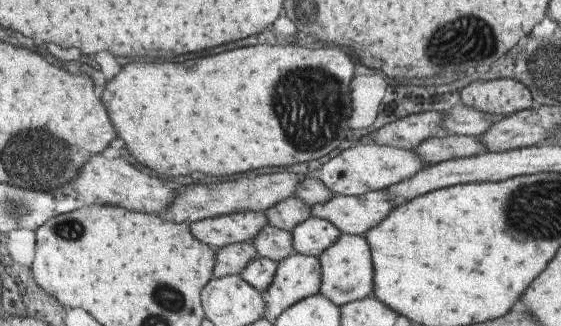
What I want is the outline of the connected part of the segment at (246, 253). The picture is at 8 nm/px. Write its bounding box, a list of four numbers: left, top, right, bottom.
[212,241,259,278]

